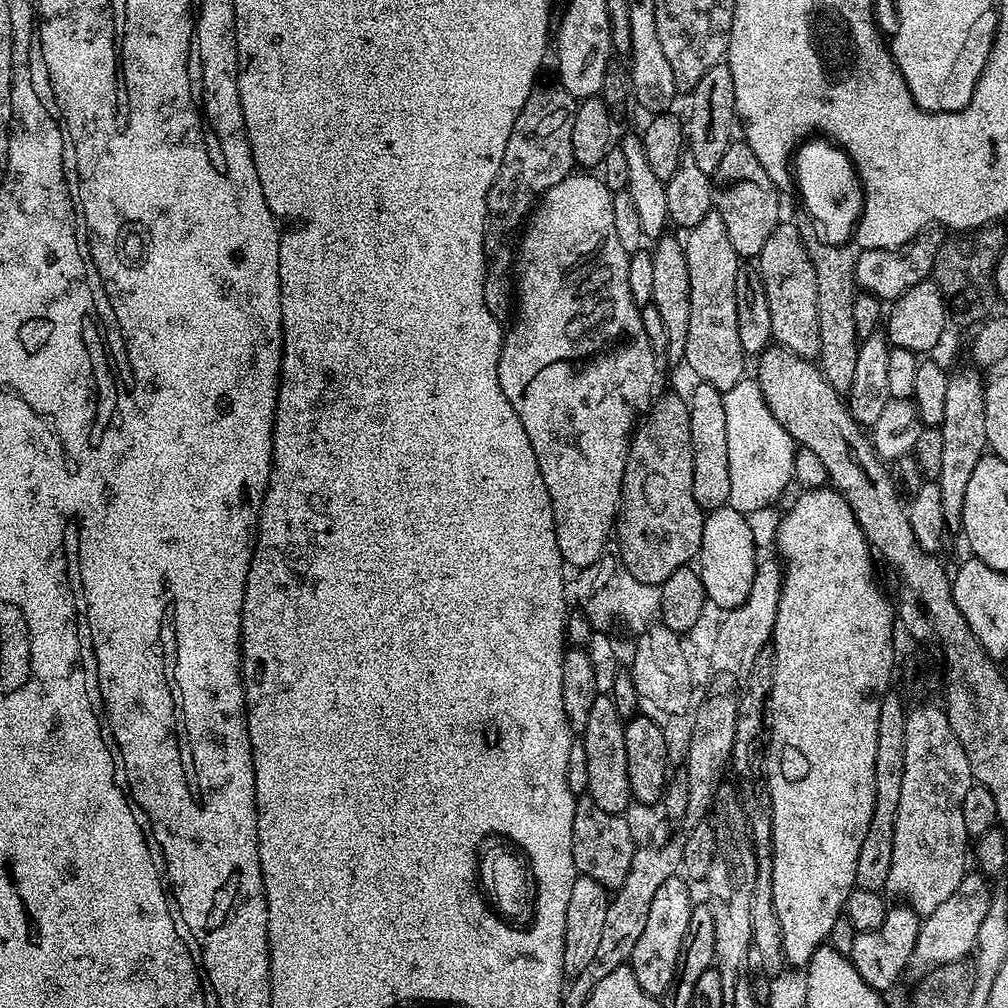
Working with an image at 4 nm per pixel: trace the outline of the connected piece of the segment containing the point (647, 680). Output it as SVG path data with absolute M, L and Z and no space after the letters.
M652 624L639 633L635 640L637 642L630 671L635 684L635 692L641 699L643 713L656 724L668 726L668 723L687 710L692 696L692 676L684 648L680 642L681 637L679 633L671 631L664 625Z

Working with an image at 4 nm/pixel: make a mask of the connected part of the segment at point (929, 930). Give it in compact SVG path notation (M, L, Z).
M966 874L958 882L958 890L934 910L934 914L923 917L918 930L918 942L912 951L911 967L924 974L939 964L958 963L963 961L976 947L979 924L986 917L990 884L979 874Z

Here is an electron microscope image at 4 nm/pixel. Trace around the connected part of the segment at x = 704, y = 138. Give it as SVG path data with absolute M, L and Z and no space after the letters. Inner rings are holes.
M721 62L710 66L710 70L706 70L706 74L702 74L695 88L691 89L690 96L692 96L692 109L688 112L688 120L686 116L686 148L690 153L691 163L696 164L698 170L711 174L718 170L718 162L722 162L726 150L734 143L732 124L734 128L737 123L734 106L734 77L730 75L727 63Z

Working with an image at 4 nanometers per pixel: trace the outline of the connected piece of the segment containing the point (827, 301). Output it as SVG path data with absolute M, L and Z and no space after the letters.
M801 223L799 229L803 245L806 246L807 257L814 266L814 274L817 279L818 328L821 345L816 358L827 384L844 396L853 385L857 350L860 343L854 323L854 298L858 294L856 286L857 253L849 245L831 245L824 241L815 227L809 223L806 224Z

